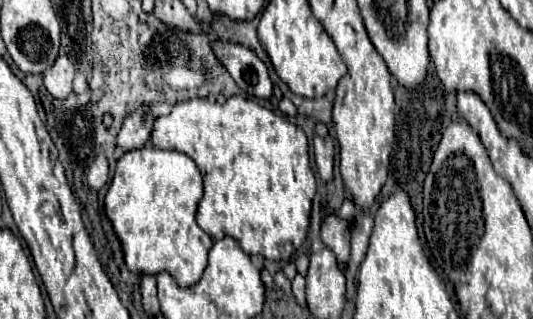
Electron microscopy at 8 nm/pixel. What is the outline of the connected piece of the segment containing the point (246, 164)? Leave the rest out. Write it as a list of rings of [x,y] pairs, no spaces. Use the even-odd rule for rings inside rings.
[[[232,96],[224,104],[194,98],[174,104],[170,114],[156,118],[148,146],[176,150],[196,162],[204,182],[196,222],[214,240],[230,236],[246,254],[260,254],[266,260],[290,260],[290,256],[306,240],[316,178],[310,170],[306,134],[296,124],[290,124],[272,110],[266,110],[264,106],[242,96]]]

